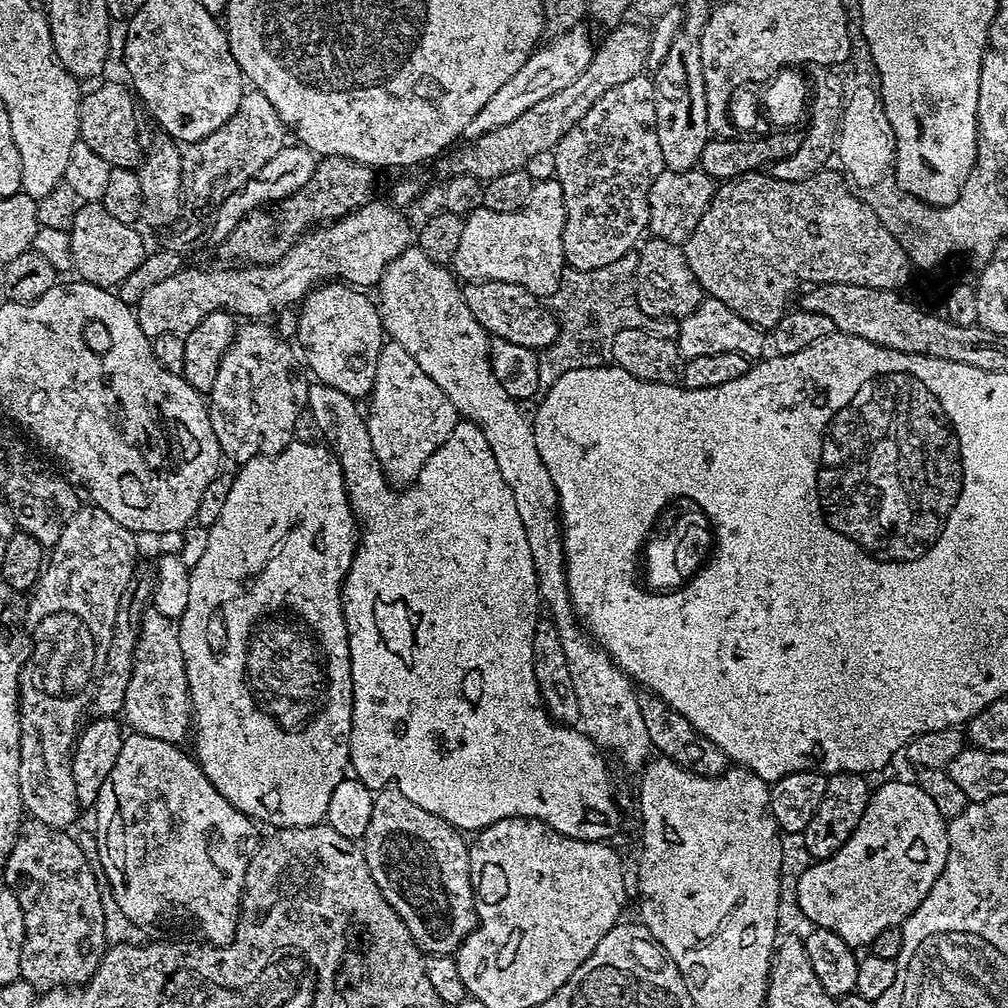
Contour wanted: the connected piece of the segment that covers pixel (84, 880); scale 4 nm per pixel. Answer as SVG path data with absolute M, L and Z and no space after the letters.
M31 818L25 819L18 830L18 842L10 852L8 865L2 880L11 888L22 906L22 918L26 918L26 938L22 942L22 970L20 979L35 988L37 993L49 992L52 988L75 988L87 984L98 970L104 953L109 947L104 933L102 898L98 894L98 882L82 854L80 840L68 836L67 831L51 828Z

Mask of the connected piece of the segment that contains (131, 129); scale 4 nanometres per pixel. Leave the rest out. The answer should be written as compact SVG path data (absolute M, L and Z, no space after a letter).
M127 83L100 84L89 92L87 89L80 97L79 143L90 146L98 158L114 168L135 169L142 159L142 140L140 144L140 132L136 129L136 108L137 101Z

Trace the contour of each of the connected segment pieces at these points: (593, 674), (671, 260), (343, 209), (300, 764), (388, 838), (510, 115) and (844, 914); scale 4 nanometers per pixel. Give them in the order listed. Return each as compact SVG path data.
M419 246L408 247L390 262L390 266L386 266L378 291L380 322L391 343L402 346L402 350L406 350L406 354L410 354L410 358L414 358L414 362L438 382L442 394L454 402L457 413L478 425L480 432L486 434L486 442L490 442L494 462L498 462L498 470L502 470L502 478L506 478L506 486L510 486L510 494L514 494L514 506L518 506L522 526L526 526L526 542L530 542L530 558L534 558L540 599L560 631L584 735L605 753L613 752L626 767L643 769L654 749L642 722L640 699L637 691L632 690L633 681L578 623L568 593L564 533L560 526L556 487L550 478L550 470L546 470L542 462L542 454L538 454L533 421L524 417L520 409L523 407L512 400L510 394L502 390L502 382L494 378L487 330L477 322L474 314L470 314L470 306L466 306L457 277L445 265L431 261Z
M647 237L637 251L636 270L632 287L636 293L635 305L646 319L674 318L681 320L698 308L704 299L700 283L686 262L684 249L666 239Z
M326 156L317 159L314 174L310 174L306 186L302 186L302 190L294 190L294 194L279 201L278 207L275 209L277 212L274 230L280 233L280 236L284 236L284 240L280 240L280 244L288 244L288 240L295 244L313 226L324 226L333 220L341 220L349 212L373 203L375 196L372 195L376 192L376 176L378 176L377 169L362 162L354 162L345 156Z
M293 442L287 448L277 452L275 456L255 456L246 461L245 464L239 465L238 471L233 478L233 485L230 486L230 494L227 495L226 502L223 503L222 512L212 527L208 528L206 550L203 552L201 560L189 571L190 602L186 602L186 610L180 615L178 621L180 641L182 642L182 658L186 662L186 678L188 679L188 689L192 699L194 740L196 736L194 759L199 764L200 769L206 774L208 781L218 790L218 794L222 794L222 798L229 800L245 816L251 816L253 821L261 822L260 820L265 820L266 823L272 824L271 827L273 829L305 828L311 824L321 823L327 814L327 807L330 804L330 796L334 793L334 788L338 786L340 780L345 778L350 768L348 747L350 746L350 730L352 729L352 675L350 674L348 631L346 630L344 611L342 610L342 586L356 553L358 521L355 512L352 511L352 503L348 500L348 491L344 485L344 471L340 469L340 464L336 461L336 453L332 451L331 447L321 444L299 444L299 442Z
M395 786L379 789L373 798L370 824L362 839L364 857L370 866L378 890L394 906L398 918L406 922L406 930L416 939L417 946L428 954L446 956L455 953L460 943L476 929L476 893L472 890L470 862L468 861L469 841L463 840L461 829L450 822L422 810L402 790Z
M584 22L577 24L573 29L549 39L537 47L535 52L531 52L526 62L522 62L522 66L518 66L518 70L514 70L514 74L510 74L510 78L506 78L506 82L502 82L498 90L494 90L494 95L488 99L486 106L482 106L478 114L474 114L474 118L466 126L464 136L481 136L490 130L496 130L498 126L506 126L506 122L514 122L518 114L530 110L530 106L542 102L542 98L550 98L550 94L566 90L566 86L570 86L570 82L574 82L574 78L578 78L578 74L582 74L582 70L586 70L586 66L590 66L592 61L594 41L592 42L587 26Z
M897 778L890 781L886 786L875 789L869 795L868 805L862 814L862 818L858 822L858 826L854 830L854 834L850 834L850 838L846 842L846 846L842 846L842 850L835 852L830 858L812 862L797 886L798 906L802 908L806 918L810 918L810 922L815 927L825 928L831 932L837 932L841 938L853 949L860 950L860 947L870 946L874 942L874 938L878 938L878 934L882 934L882 930L890 930L891 928L900 928L904 919L910 914L914 914L914 910L922 902L922 898L926 898L926 894L930 894L930 890L934 886L934 882L938 882L938 874L942 874L942 870L946 866L946 854L948 853L948 821L942 818L942 814L938 814L934 802L924 793L921 788L914 782L908 784L903 778Z

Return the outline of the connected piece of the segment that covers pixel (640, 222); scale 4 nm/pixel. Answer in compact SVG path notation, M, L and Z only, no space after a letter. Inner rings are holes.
M646 74L606 90L597 102L563 135L552 151L555 179L562 186L566 222L562 248L565 263L574 269L603 270L617 265L641 241L649 222L649 190L665 167L656 130L655 81Z

